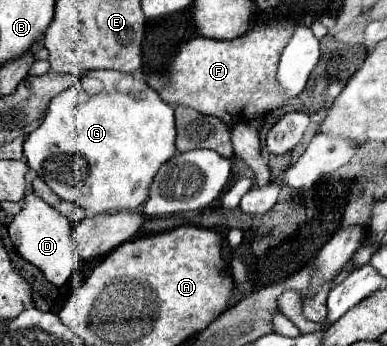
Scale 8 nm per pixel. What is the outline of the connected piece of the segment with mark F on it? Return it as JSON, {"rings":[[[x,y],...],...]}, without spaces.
{"rings":[[[278,19],[254,25],[238,39],[220,41],[198,35],[180,45],[166,73],[148,73],[146,83],[154,87],[166,103],[186,105],[204,115],[218,117],[228,127],[242,121],[256,121],[284,103],[282,89],[278,89],[276,69],[278,57],[296,27],[298,25],[290,19]]]}

